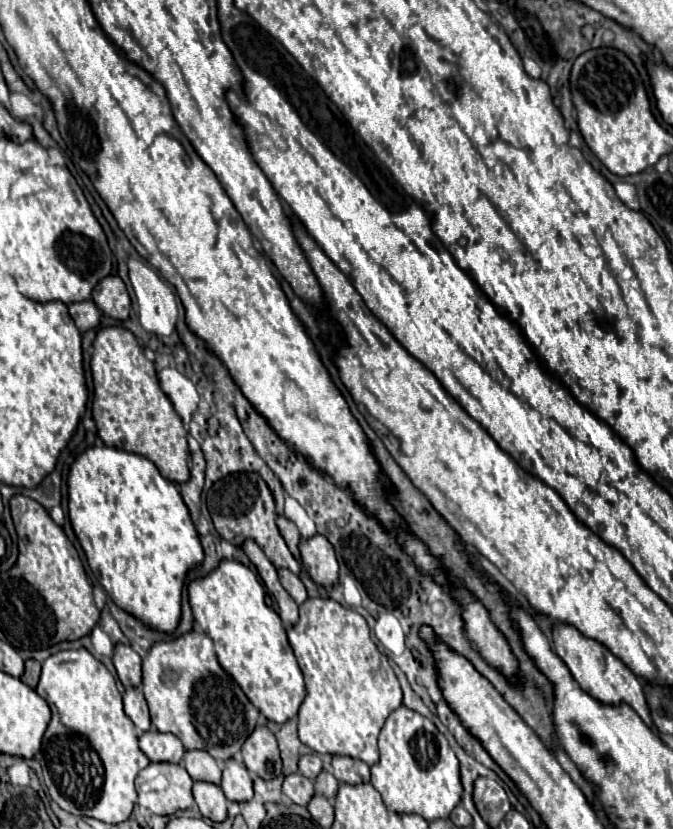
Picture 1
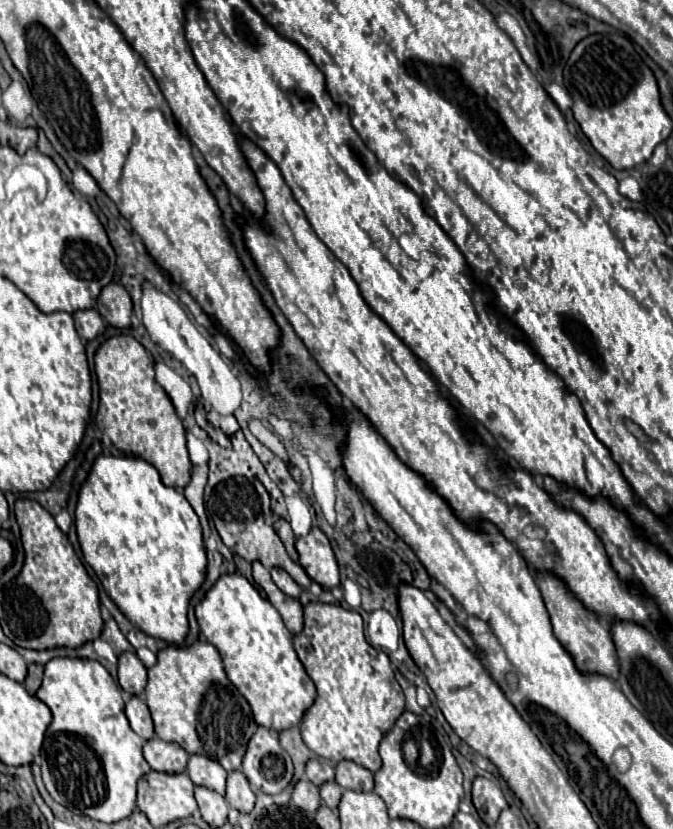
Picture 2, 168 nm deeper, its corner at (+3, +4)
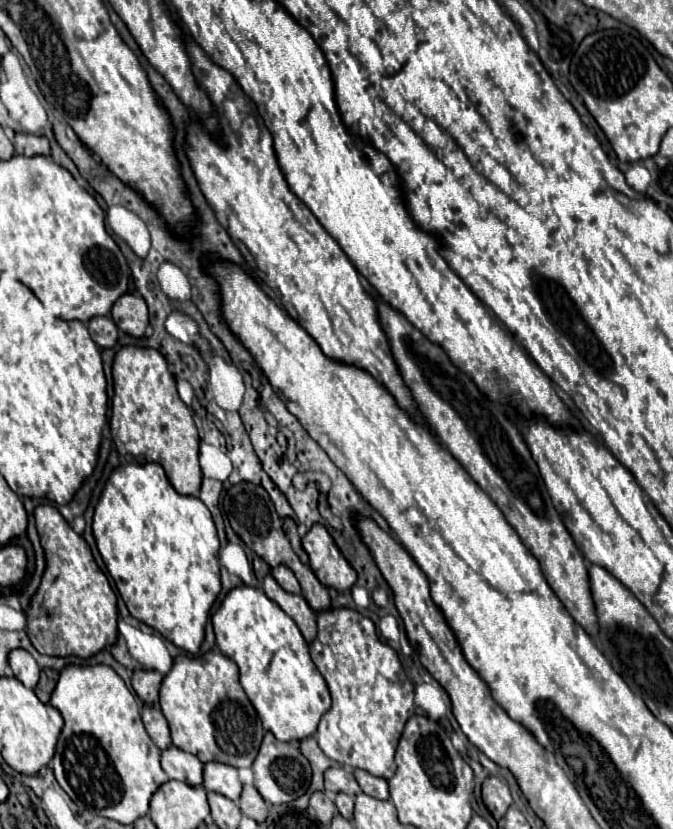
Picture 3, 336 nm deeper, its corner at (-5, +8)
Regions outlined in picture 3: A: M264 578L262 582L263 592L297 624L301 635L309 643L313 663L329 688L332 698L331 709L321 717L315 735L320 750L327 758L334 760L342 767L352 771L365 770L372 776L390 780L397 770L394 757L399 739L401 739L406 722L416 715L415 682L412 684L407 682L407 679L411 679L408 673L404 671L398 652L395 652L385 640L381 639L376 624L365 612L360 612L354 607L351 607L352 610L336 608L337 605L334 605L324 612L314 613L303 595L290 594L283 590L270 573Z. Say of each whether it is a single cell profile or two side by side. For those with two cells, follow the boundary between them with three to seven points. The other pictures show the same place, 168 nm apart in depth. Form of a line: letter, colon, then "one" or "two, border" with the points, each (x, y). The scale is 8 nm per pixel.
A: two, border (316, 613), (316, 636), (309, 643)

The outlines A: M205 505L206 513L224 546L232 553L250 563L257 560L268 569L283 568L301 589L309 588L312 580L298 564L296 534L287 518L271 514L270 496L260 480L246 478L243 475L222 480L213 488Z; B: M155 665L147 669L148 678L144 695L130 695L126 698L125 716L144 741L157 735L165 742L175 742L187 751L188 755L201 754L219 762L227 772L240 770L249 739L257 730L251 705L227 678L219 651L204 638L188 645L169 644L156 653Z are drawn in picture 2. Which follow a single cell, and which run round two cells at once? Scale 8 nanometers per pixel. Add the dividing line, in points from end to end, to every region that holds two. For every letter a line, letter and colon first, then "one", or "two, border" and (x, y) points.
A: two, border (274, 515), (273, 529), (284, 545), (288, 555), (297, 563)
B: two, border (144, 695), (143, 698), (150, 713), (155, 734)

